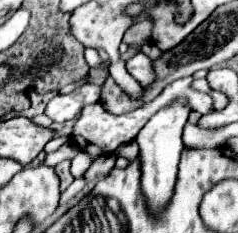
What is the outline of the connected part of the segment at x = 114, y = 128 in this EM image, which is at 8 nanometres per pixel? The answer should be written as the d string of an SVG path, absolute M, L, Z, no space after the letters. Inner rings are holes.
M183 77L183 79L177 79L173 83L169 83L155 99L151 99L149 103L143 103L141 107L137 107L135 111L131 113L125 113L125 115L111 115L109 111L103 109L101 103L93 103L93 105L85 105L85 109L81 109L81 115L77 117L75 125L73 125L73 133L71 133L71 139L73 143L83 151L87 153L91 159L97 159L99 155L105 155L105 153L113 153L121 143L125 141L133 141L137 137L137 133L143 129L143 125L149 121L151 115L155 115L161 107L173 103L175 99L187 99L189 107L199 111L199 113L211 113L213 111L213 101L207 93L201 93L201 91L195 91L191 87L191 81L193 77Z

